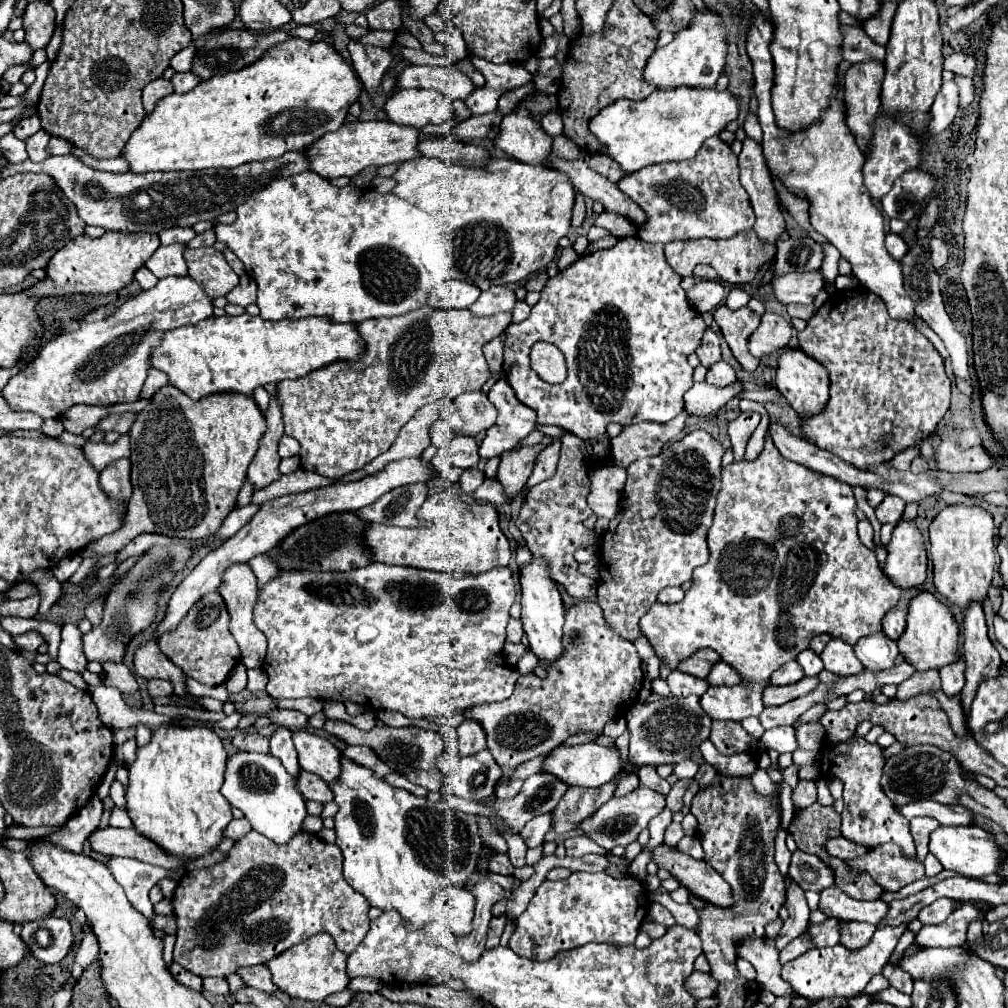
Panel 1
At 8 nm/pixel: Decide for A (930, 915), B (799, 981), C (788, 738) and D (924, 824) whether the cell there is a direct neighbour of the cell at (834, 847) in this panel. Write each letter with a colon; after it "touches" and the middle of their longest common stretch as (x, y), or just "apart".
A: apart
B: apart
C: apart
D: apart

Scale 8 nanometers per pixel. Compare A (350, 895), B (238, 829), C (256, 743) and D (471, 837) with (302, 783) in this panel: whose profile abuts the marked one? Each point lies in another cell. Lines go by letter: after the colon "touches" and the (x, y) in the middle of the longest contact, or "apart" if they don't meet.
A: apart
B: apart
C: apart
D: touches (331, 791)

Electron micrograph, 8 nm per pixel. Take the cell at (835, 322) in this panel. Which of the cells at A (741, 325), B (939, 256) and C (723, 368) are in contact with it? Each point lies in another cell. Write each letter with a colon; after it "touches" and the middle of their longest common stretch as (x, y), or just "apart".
A: apart
B: apart
C: apart

